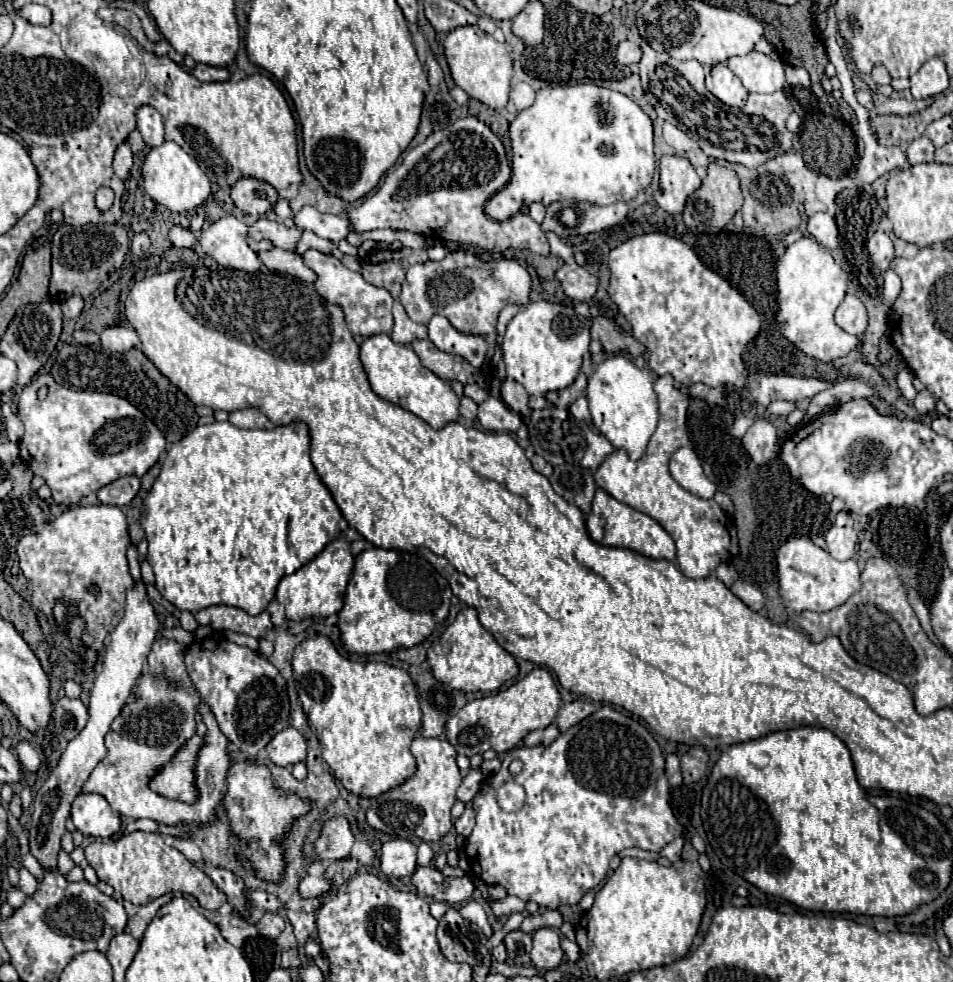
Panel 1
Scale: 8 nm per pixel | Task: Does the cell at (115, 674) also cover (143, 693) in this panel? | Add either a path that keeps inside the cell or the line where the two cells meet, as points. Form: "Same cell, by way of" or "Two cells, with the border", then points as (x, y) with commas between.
Two cells, with the border (114, 721), (120, 715), (122, 706), (129, 700), (131, 691), (136, 685), (138, 678), (142, 675), (143, 667), (145, 667), (148, 654), (151, 651)

